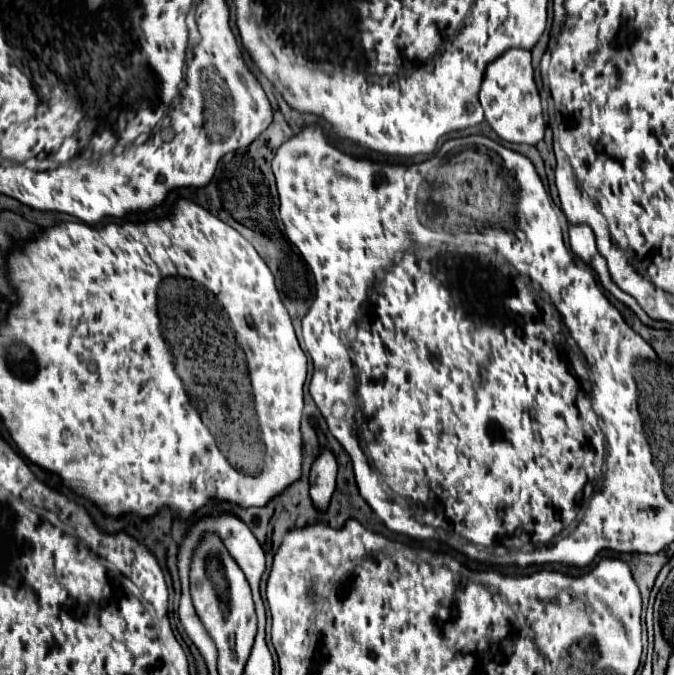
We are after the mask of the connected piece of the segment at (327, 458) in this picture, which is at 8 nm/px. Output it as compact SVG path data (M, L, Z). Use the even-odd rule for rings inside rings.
M326 448L312 464L310 472L310 498L318 512L326 512L336 486L336 458Z

